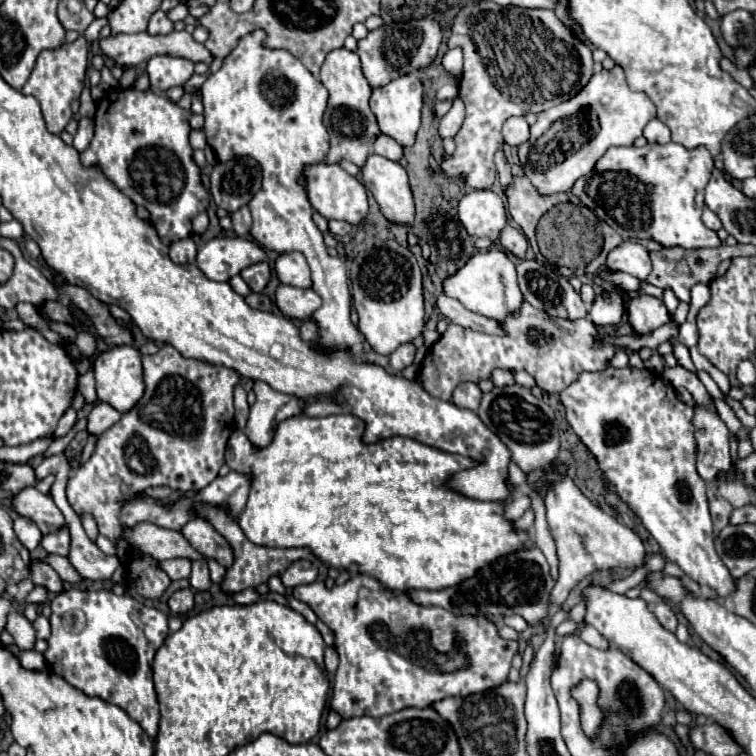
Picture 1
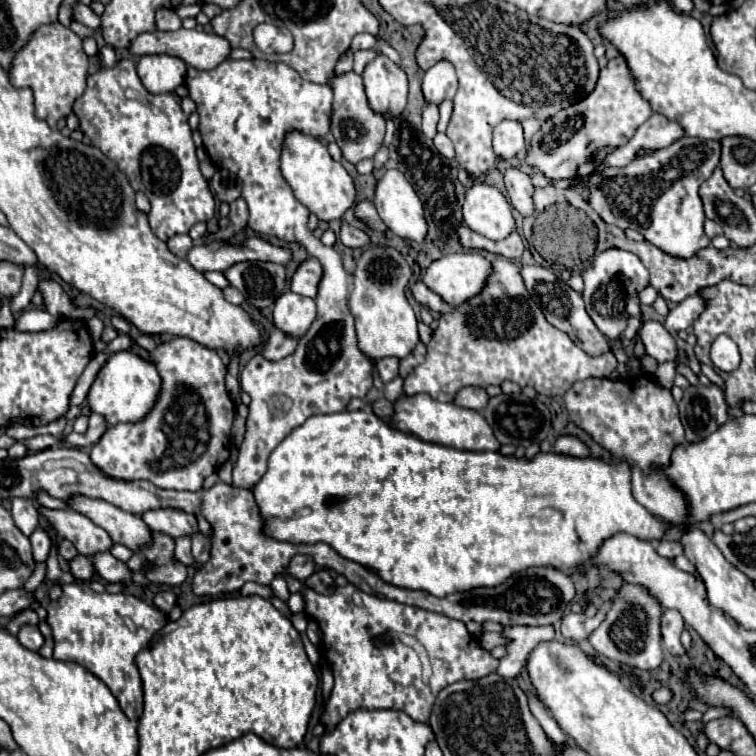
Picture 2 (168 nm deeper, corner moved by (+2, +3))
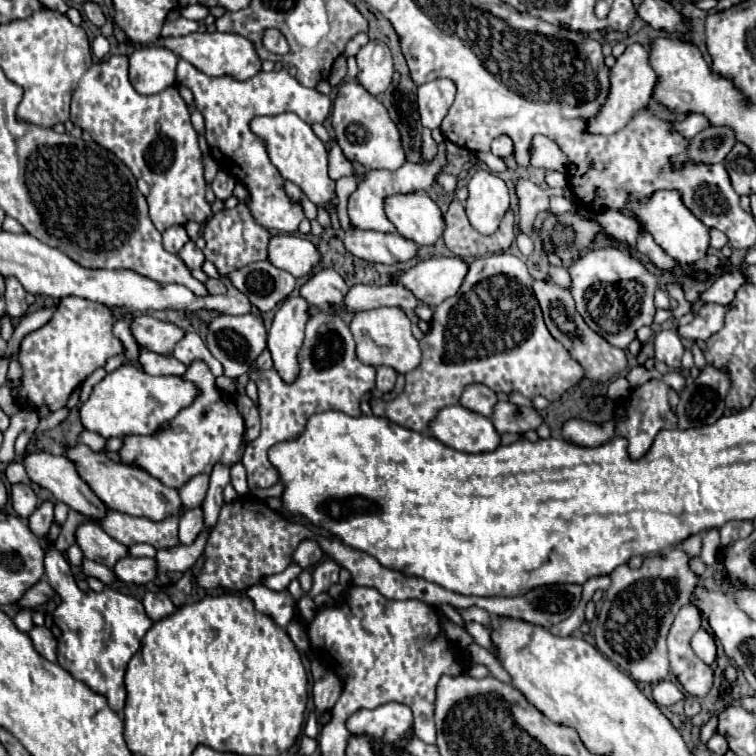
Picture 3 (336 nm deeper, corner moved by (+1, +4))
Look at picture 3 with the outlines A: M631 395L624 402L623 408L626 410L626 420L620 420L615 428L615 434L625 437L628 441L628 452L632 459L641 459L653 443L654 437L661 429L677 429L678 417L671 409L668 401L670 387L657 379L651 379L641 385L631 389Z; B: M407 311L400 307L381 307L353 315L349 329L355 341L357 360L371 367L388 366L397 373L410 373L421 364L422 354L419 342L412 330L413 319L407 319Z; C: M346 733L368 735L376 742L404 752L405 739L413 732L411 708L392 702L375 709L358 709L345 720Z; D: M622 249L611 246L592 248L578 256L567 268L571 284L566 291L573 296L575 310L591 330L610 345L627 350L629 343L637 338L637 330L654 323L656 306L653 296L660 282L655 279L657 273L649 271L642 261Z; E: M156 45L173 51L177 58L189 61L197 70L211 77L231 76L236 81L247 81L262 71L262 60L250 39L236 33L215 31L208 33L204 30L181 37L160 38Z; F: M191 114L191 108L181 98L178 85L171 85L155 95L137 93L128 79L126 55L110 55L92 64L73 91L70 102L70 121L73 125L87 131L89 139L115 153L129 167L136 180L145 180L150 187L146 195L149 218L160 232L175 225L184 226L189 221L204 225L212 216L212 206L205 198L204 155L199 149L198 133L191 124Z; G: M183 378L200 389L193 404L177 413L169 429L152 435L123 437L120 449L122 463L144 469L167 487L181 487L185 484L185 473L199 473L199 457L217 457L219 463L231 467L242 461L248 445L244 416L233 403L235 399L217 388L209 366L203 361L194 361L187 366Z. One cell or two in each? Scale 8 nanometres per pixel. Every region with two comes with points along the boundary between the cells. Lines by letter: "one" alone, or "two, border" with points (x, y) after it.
A: one
B: one
C: one
D: one
E: one
F: one
G: one

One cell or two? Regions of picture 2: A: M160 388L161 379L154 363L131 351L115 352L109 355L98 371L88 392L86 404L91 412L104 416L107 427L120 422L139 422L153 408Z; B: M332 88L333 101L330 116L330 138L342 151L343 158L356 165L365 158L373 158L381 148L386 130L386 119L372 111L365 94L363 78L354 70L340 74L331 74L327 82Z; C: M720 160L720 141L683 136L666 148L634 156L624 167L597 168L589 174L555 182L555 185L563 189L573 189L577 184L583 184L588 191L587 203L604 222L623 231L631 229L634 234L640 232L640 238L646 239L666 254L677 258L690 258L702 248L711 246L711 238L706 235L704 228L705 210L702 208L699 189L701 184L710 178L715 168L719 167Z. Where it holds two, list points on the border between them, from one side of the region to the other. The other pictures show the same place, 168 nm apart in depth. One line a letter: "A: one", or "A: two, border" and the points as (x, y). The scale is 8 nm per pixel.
A: one
B: one
C: one

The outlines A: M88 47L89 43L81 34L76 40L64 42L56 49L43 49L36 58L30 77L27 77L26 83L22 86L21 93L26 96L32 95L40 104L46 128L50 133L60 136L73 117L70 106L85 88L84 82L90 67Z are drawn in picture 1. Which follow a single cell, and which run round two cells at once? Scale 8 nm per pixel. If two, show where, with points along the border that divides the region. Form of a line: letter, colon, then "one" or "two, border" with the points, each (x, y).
A: one

